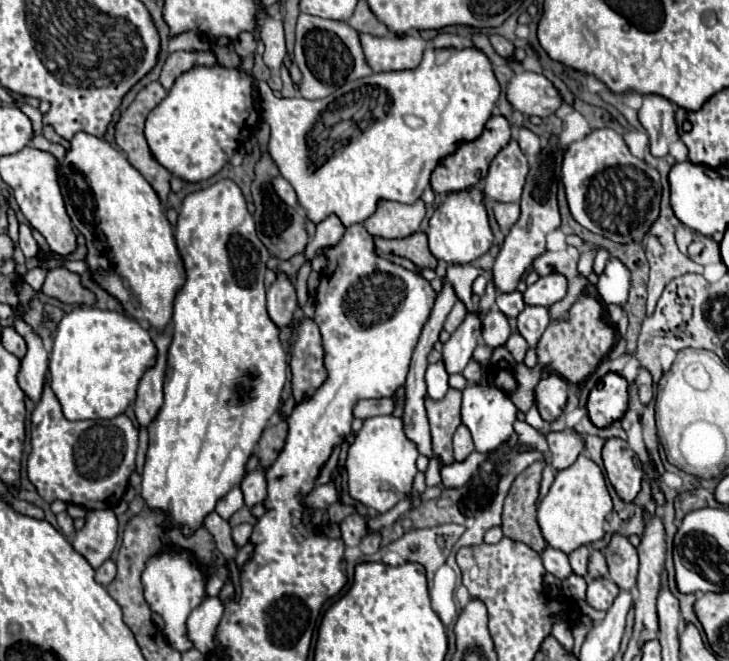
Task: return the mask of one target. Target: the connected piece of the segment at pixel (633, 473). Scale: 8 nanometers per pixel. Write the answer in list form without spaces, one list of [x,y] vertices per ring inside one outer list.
[[[607,439],[603,445],[603,463],[617,495],[623,501],[633,501],[641,489],[643,465],[629,443],[623,439]]]

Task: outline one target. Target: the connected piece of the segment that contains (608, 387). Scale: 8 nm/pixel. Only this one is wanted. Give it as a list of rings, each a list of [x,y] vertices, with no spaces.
[[[607,373],[601,379],[601,383],[591,389],[589,401],[587,401],[587,411],[589,411],[589,419],[593,421],[595,427],[609,427],[615,421],[619,421],[627,411],[627,381],[617,373]]]

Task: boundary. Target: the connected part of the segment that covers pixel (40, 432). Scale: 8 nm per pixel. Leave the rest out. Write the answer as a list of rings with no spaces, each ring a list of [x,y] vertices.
[[[45,385],[43,397],[37,403],[33,417],[31,417],[31,445],[33,451],[27,461],[29,481],[35,485],[37,493],[47,501],[65,501],[79,505],[83,509],[113,509],[129,483],[129,475],[135,471],[135,453],[137,453],[137,427],[131,423],[131,419],[123,413],[115,419],[97,419],[97,421],[67,421],[61,413],[61,405],[51,391],[49,385]]]

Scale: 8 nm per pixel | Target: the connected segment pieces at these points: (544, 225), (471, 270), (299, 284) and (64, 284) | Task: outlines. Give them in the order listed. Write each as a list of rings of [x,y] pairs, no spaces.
[[[551,137],[549,143],[543,145],[543,151],[537,157],[533,157],[529,163],[529,175],[521,197],[521,217],[507,233],[505,243],[493,265],[493,283],[497,287],[497,293],[513,293],[517,289],[517,283],[521,281],[523,273],[531,267],[531,263],[541,253],[545,253],[545,237],[551,231],[555,231],[561,223],[559,209],[557,209],[557,175],[555,173],[557,173],[557,165],[561,165],[563,151],[553,151],[553,149],[561,149],[557,137]]]
[[[467,265],[467,267],[447,267],[447,281],[453,285],[453,291],[457,295],[457,299],[467,307],[467,311],[471,313],[471,309],[475,307],[473,301],[463,301],[463,299],[469,299],[469,297],[463,297],[463,295],[471,295],[471,285],[473,281],[483,275],[485,269],[483,267],[473,267],[473,265]]]
[[[303,263],[303,267],[299,269],[297,273],[297,279],[295,279],[295,291],[297,291],[297,303],[299,307],[303,309],[307,305],[307,277],[311,273],[311,265],[309,263]]]
[[[57,267],[47,273],[41,293],[53,299],[59,299],[61,303],[67,303],[67,305],[85,305],[85,307],[95,305],[95,295],[91,289],[87,289],[81,283],[81,275],[71,273],[65,267]]]

